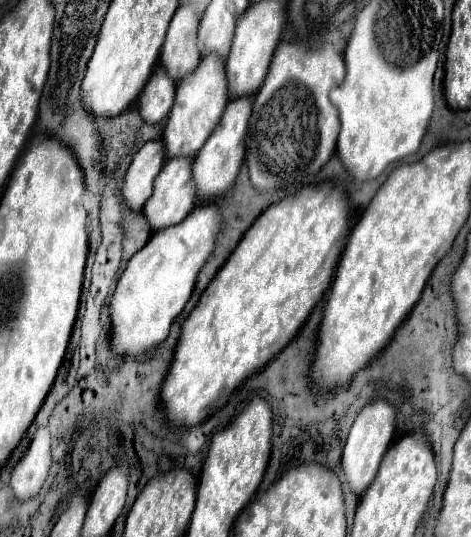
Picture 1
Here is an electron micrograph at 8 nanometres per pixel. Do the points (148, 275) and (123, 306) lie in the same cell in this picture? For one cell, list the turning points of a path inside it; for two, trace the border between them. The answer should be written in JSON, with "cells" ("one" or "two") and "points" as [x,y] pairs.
{"cells":"one","points":[[141,294]]}

